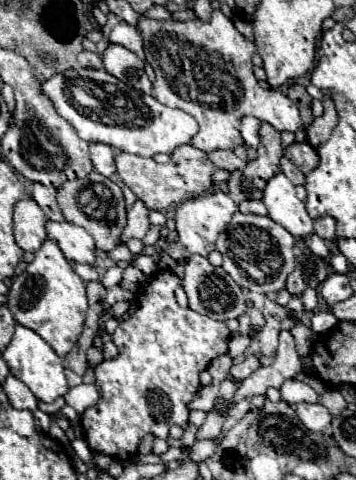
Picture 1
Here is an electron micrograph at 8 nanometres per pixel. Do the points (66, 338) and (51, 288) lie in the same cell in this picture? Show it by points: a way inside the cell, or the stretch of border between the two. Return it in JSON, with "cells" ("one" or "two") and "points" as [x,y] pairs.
{"cells":"one","points":[[54,313]]}

